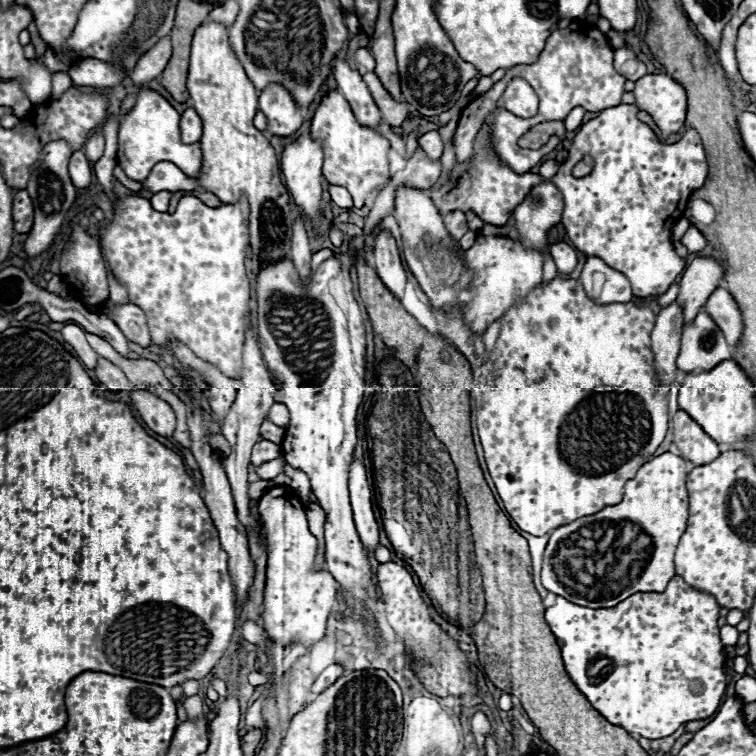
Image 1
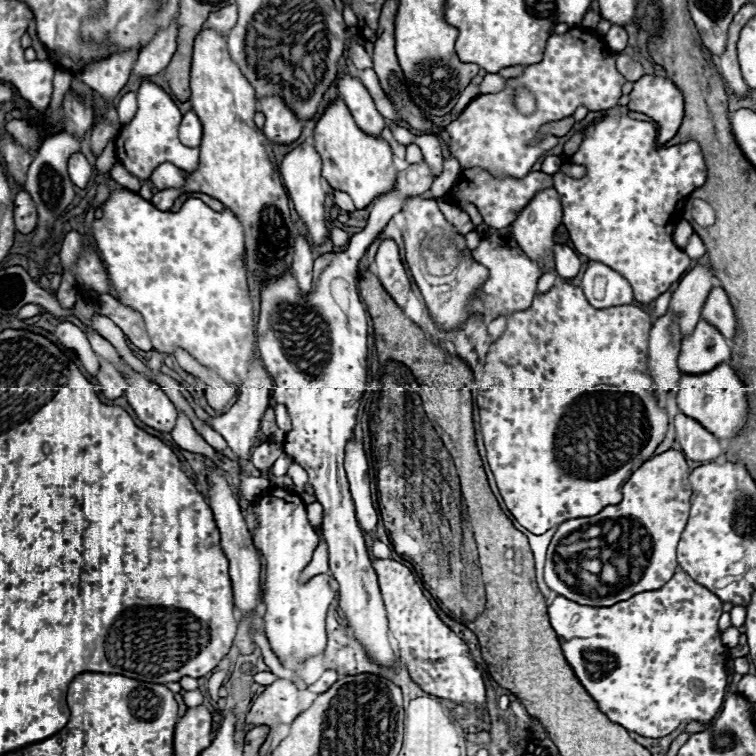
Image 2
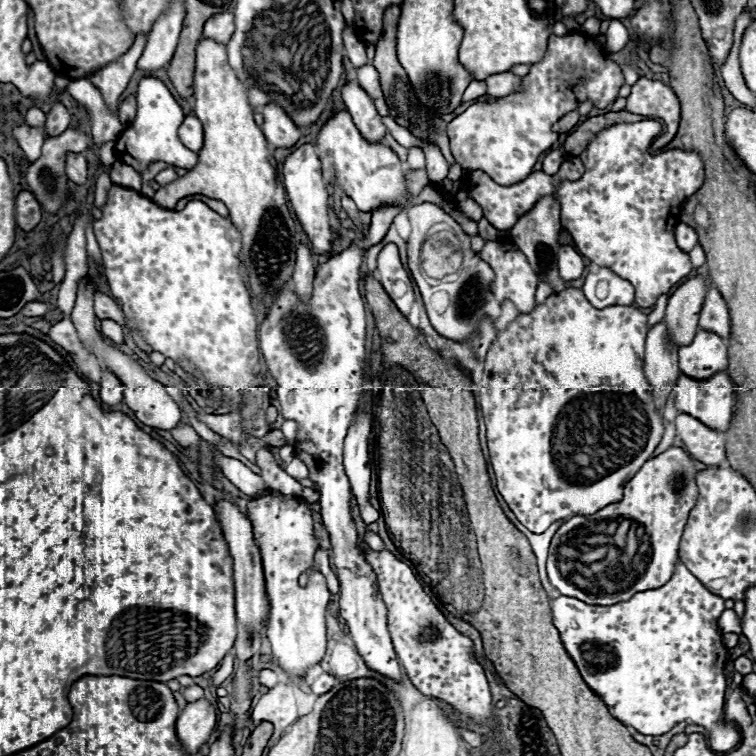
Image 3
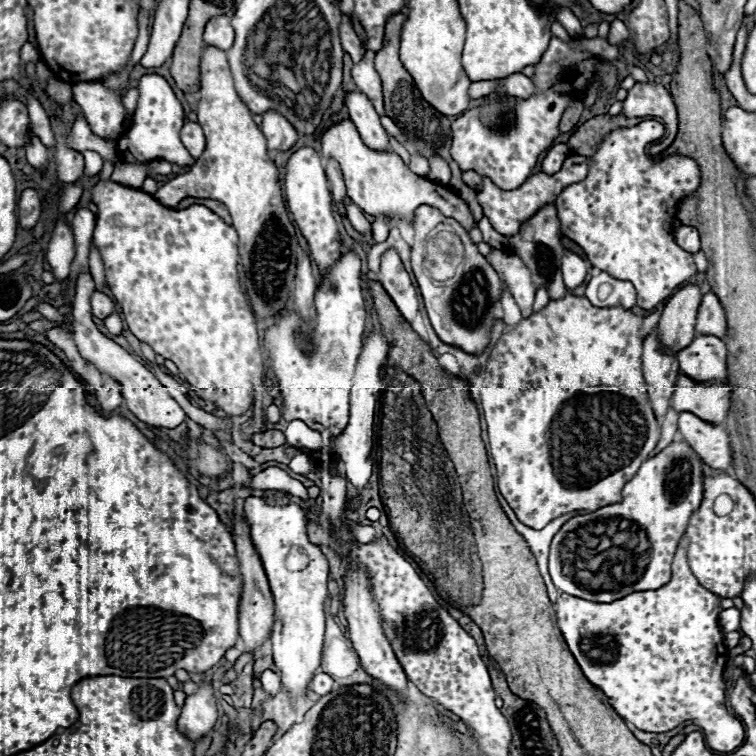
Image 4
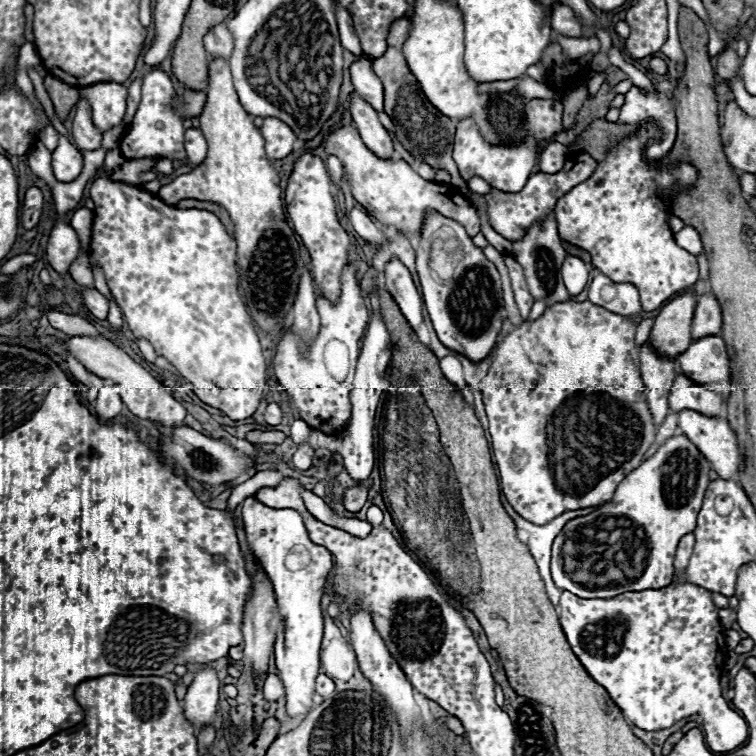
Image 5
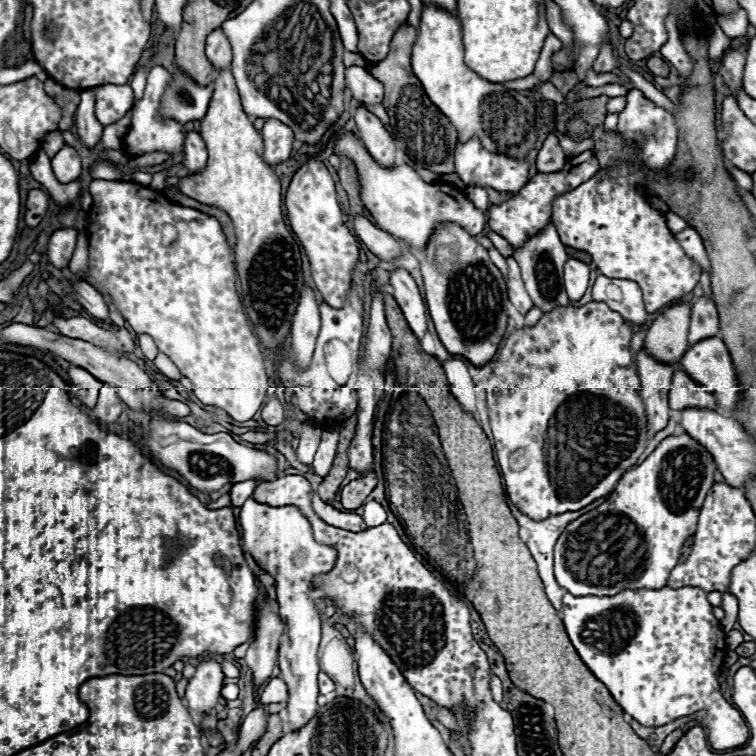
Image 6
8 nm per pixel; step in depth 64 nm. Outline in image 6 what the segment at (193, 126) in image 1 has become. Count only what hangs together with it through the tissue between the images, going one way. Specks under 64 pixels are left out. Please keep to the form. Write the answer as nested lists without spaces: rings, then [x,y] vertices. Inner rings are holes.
[[[188,132],[186,134],[186,142],[184,142],[184,166],[188,170],[188,174],[198,174],[206,168],[208,162],[208,154],[206,154],[206,146],[200,138],[198,132]]]

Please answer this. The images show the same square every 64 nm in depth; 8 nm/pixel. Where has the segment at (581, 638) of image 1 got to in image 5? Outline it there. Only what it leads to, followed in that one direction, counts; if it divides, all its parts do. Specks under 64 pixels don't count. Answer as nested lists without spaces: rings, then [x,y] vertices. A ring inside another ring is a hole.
[[[692,533],[686,534],[686,536],[681,538],[674,558],[675,573],[682,573],[686,569],[686,566],[688,566],[694,544],[695,537]],[[670,584],[660,590],[624,592],[616,598],[578,598],[564,592],[560,598],[560,624],[564,634],[584,664],[588,674],[602,684],[610,698],[620,706],[642,730],[670,728],[674,722],[690,716],[702,716],[708,748],[714,752],[732,752],[748,738],[748,726],[737,711],[728,706],[720,688],[720,670],[726,656],[724,628],[718,618],[718,608],[712,604],[710,592],[696,584]]]

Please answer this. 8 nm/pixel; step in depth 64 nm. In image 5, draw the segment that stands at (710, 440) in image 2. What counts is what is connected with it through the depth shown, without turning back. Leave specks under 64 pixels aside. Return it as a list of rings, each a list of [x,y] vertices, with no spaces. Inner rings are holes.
[[[682,410],[678,426],[698,446],[698,450],[712,462],[712,468],[724,480],[736,480],[744,464],[744,454],[738,446],[736,432],[726,418],[704,416],[694,410]]]

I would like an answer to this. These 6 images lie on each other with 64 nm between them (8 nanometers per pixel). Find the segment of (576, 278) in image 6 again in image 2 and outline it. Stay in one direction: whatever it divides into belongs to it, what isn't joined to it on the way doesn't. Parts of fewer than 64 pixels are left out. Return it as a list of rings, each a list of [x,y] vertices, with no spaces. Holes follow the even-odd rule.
[[[558,244],[554,246],[554,258],[556,258],[556,272],[560,278],[574,278],[580,272],[580,258],[576,254],[576,250],[572,250],[570,246]]]

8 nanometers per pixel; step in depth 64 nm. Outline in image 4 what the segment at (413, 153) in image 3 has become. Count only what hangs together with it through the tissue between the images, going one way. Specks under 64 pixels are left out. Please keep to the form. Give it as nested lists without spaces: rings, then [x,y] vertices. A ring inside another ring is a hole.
[[[412,154],[410,170],[416,172],[418,176],[428,176],[428,172],[430,172],[430,164],[428,164],[428,160],[426,160],[424,156],[420,156],[420,154]]]

